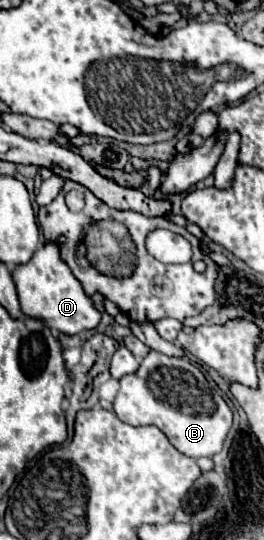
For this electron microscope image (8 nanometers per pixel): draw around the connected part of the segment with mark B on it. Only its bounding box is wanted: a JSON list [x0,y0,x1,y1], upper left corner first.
[114,350,232,458]

